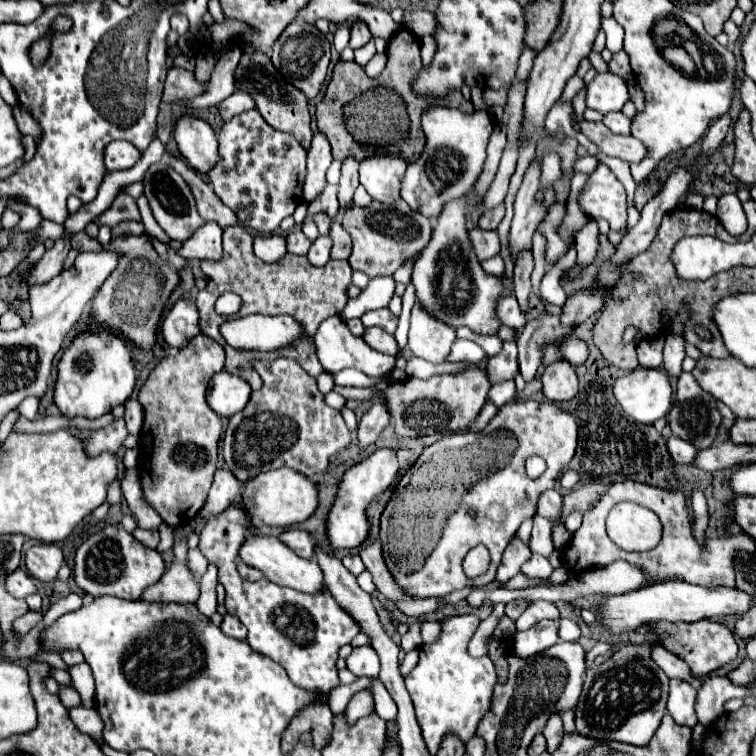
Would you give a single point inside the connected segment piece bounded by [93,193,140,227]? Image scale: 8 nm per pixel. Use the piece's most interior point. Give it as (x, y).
(124, 209)

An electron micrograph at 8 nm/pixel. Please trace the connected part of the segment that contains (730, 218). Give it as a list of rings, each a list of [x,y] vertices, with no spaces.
[[[734,193],[722,195],[722,197],[718,199],[716,217],[718,217],[718,221],[724,225],[724,229],[726,229],[732,237],[740,237],[740,235],[746,231],[746,227],[748,227],[744,209],[742,209],[742,203],[740,203],[740,199],[738,199]]]

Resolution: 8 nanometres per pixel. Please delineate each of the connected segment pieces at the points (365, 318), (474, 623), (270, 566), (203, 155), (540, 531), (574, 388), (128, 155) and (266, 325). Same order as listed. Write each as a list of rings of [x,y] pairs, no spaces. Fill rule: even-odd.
[[[382,307],[376,311],[366,311],[362,315],[362,323],[364,323],[364,327],[380,327],[386,333],[394,335],[394,331],[398,327],[398,317],[388,307]]]
[[[474,613],[454,615],[442,619],[440,625],[438,641],[422,645],[420,661],[406,677],[406,689],[412,697],[418,725],[432,755],[436,755],[446,733],[456,733],[464,743],[474,737],[480,719],[490,707],[492,687],[496,683],[492,659],[488,655],[472,657],[468,653],[468,643],[480,625],[480,619]],[[434,725],[438,725],[438,735],[434,735]]]
[[[250,535],[240,549],[240,559],[250,567],[256,567],[258,571],[262,571],[264,577],[270,579],[272,583],[286,585],[304,593],[316,593],[324,587],[322,569],[316,563],[298,557],[290,547],[286,547],[278,537],[272,537],[272,535]]]
[[[182,115],[176,121],[174,139],[178,151],[192,169],[208,173],[218,161],[218,143],[214,129],[196,115]]]
[[[540,515],[534,517],[534,529],[532,529],[532,539],[530,539],[530,551],[540,553],[548,557],[554,547],[550,541],[550,531],[548,531],[548,519],[540,519]]]
[[[550,363],[542,373],[544,395],[548,401],[570,401],[578,395],[578,379],[570,363]]]
[[[112,141],[104,151],[104,163],[108,171],[130,169],[140,157],[142,157],[142,151],[128,141]]]
[[[252,315],[226,319],[220,325],[226,343],[236,351],[280,351],[304,335],[292,315]]]

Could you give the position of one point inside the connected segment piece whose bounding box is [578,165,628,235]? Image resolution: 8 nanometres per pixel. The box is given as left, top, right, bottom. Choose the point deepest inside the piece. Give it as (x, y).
(603, 196)

